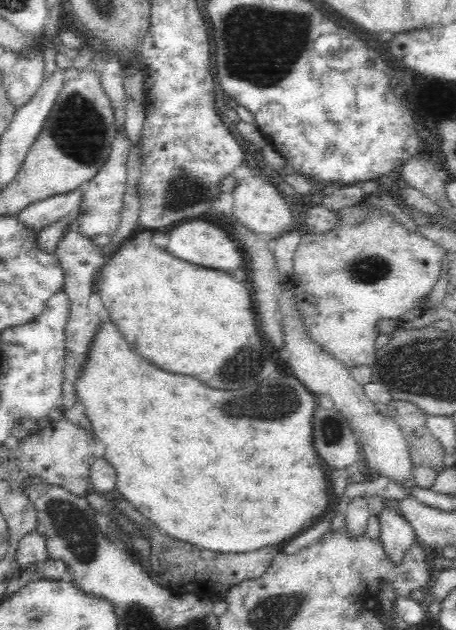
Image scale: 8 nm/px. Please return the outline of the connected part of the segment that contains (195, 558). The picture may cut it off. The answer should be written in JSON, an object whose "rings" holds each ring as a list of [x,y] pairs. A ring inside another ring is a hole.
{"rings":[[[115,488],[110,493],[115,493],[117,507],[121,512],[126,513],[137,524],[141,524],[145,530],[151,530],[153,539],[151,539],[150,562],[152,567],[149,576],[157,585],[168,588],[173,592],[179,594],[194,593],[200,598],[210,598],[219,595],[215,591],[215,585],[223,585],[225,589],[229,589],[236,583],[259,577],[269,569],[273,559],[281,552],[281,545],[270,545],[247,553],[218,553],[211,550],[207,551],[207,549],[197,545],[189,545],[189,543],[177,541],[173,536],[165,535],[161,531],[157,531],[155,527],[151,527],[147,523],[147,519],[133,507],[133,504],[127,502],[127,499]],[[161,541],[167,543],[169,551],[159,547]]]}

